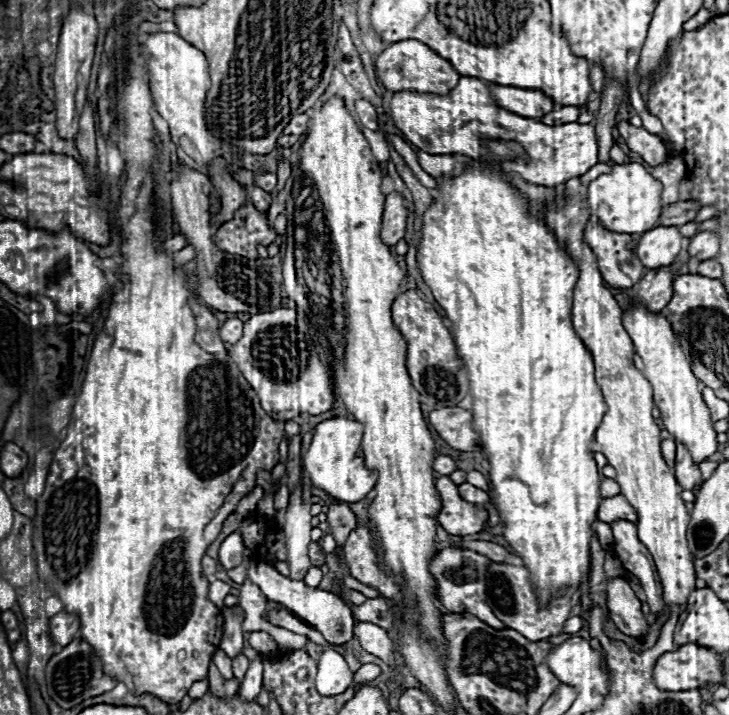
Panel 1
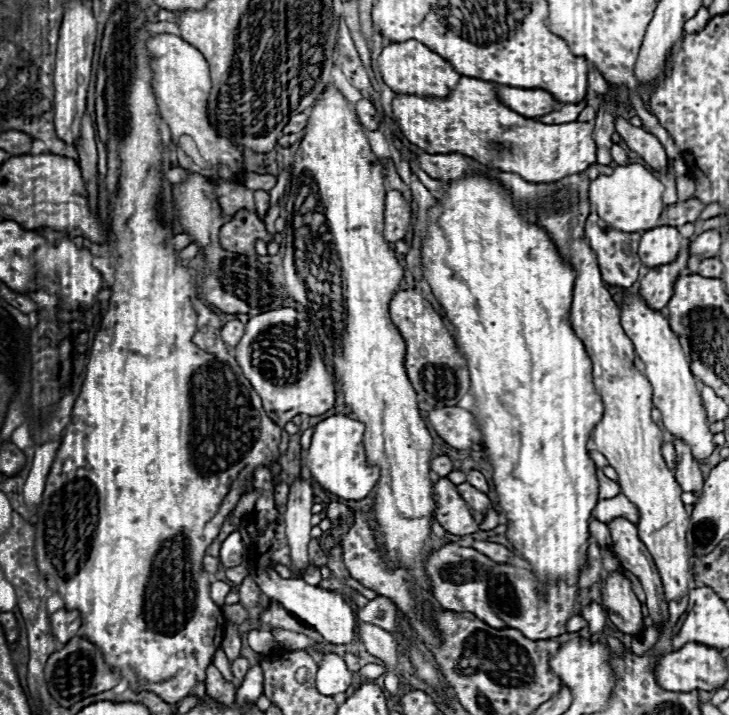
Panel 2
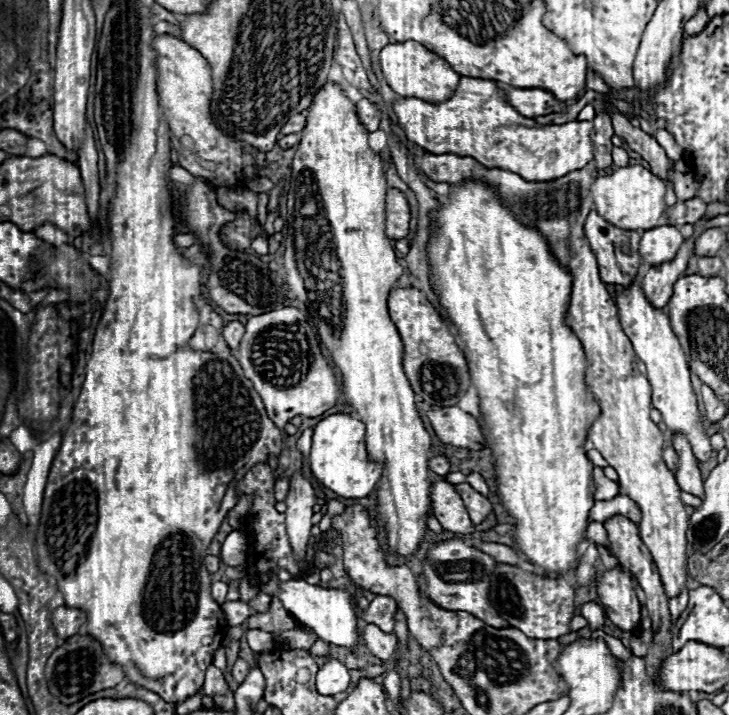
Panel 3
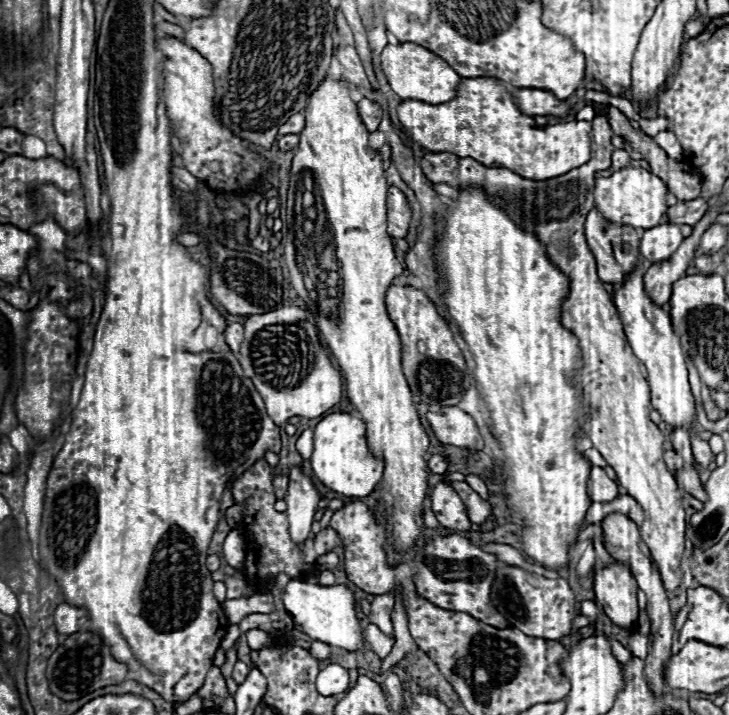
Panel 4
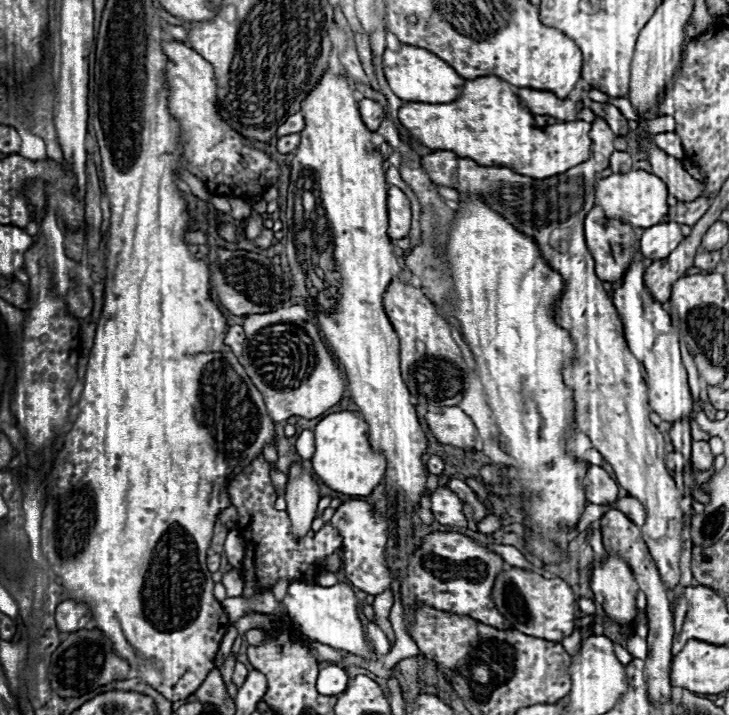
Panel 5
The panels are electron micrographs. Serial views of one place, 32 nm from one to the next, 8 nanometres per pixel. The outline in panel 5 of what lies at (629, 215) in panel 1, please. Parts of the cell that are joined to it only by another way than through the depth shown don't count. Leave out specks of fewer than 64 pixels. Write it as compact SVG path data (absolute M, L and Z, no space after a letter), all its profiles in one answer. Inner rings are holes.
M646 170L618 172L608 178L600 178L596 184L596 204L604 210L604 214L634 228L650 228L654 224L660 224L668 212L666 196L666 184Z

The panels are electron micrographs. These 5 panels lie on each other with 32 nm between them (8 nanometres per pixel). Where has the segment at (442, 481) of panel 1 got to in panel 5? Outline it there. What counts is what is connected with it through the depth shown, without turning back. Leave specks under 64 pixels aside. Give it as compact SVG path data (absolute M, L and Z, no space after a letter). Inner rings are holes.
M438 486L432 494L432 514L436 518L436 522L444 524L444 526L458 526L458 528L468 528L466 516L462 512L464 502L446 486Z

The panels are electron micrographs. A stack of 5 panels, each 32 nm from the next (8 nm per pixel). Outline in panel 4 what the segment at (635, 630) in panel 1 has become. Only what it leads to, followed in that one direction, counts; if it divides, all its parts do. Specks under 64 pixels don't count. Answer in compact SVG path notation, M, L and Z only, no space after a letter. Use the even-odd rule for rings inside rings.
M614 562L608 568L600 568L594 574L596 602L604 608L606 616L620 628L634 630L638 620L638 600L636 600L636 580L630 570Z

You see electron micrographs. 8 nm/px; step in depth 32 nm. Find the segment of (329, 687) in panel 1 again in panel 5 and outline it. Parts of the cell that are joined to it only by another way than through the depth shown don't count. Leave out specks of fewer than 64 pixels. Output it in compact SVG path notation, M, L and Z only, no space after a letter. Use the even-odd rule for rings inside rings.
M328 664L320 670L318 682L316 682L316 688L320 694L336 696L336 694L344 692L346 686L348 686L348 674L338 664Z

